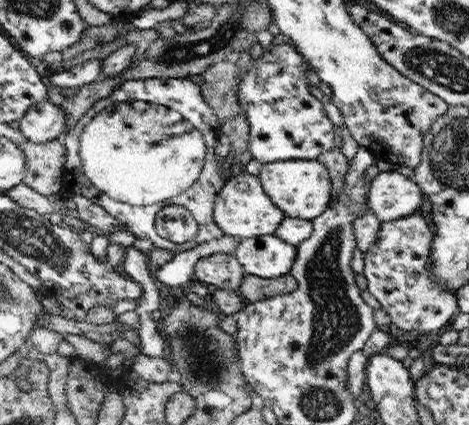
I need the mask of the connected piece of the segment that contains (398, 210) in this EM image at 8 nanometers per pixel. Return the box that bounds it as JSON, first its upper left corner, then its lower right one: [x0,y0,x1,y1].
[368,172,424,221]

